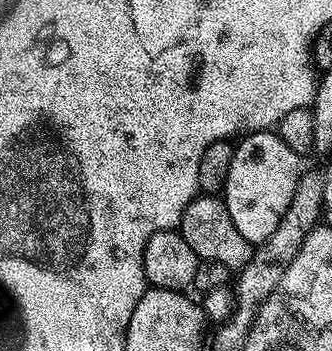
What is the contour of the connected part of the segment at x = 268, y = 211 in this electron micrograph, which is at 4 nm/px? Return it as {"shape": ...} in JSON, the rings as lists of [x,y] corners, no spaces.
{"shape":[[[275,130],[253,131],[241,138],[235,144],[233,160],[230,161],[229,176],[222,192],[222,198],[226,209],[230,209],[230,218],[234,220],[234,225],[242,232],[242,237],[254,245],[266,241],[274,229],[278,229],[278,221],[290,209],[290,201],[294,201],[294,189],[298,189],[300,172],[302,170],[302,159],[293,153],[290,145],[280,139]]]}

